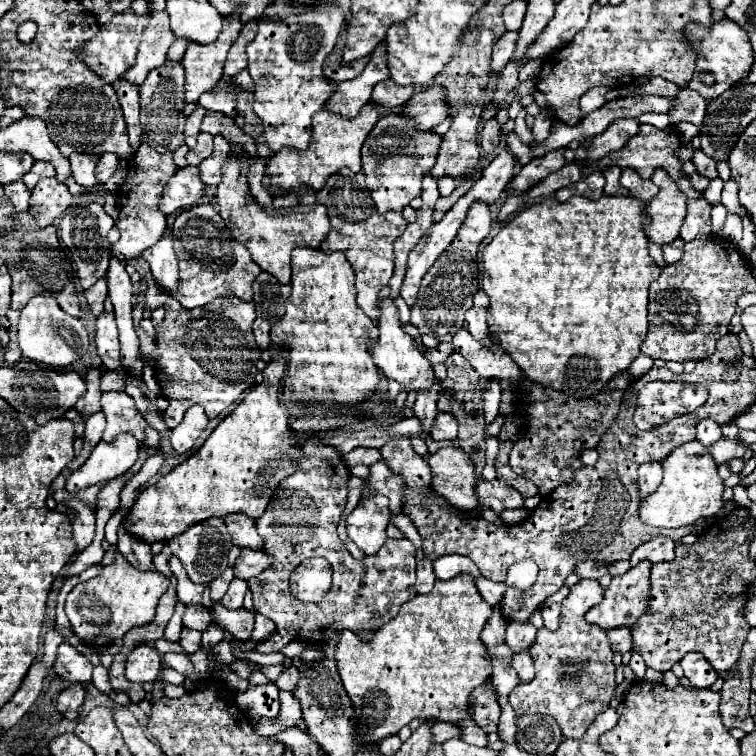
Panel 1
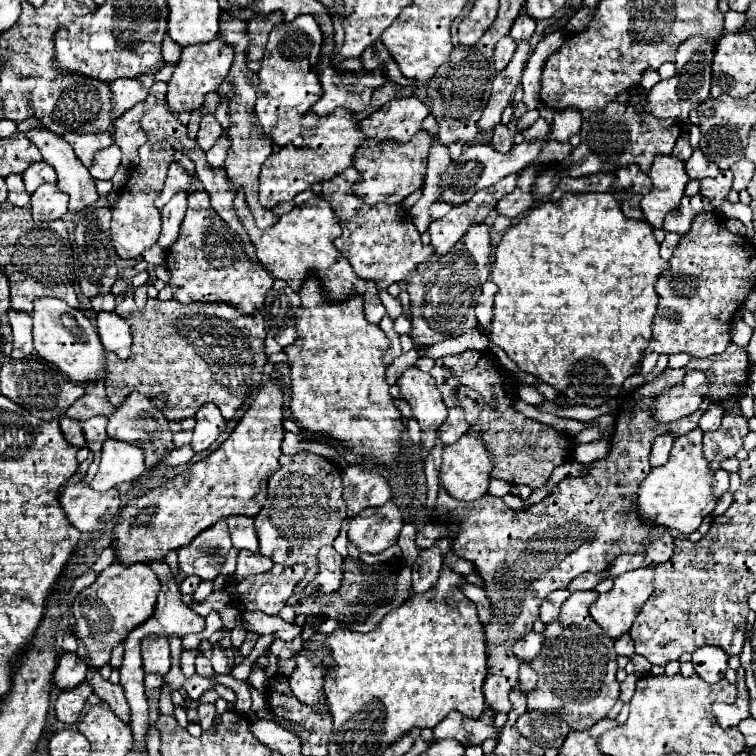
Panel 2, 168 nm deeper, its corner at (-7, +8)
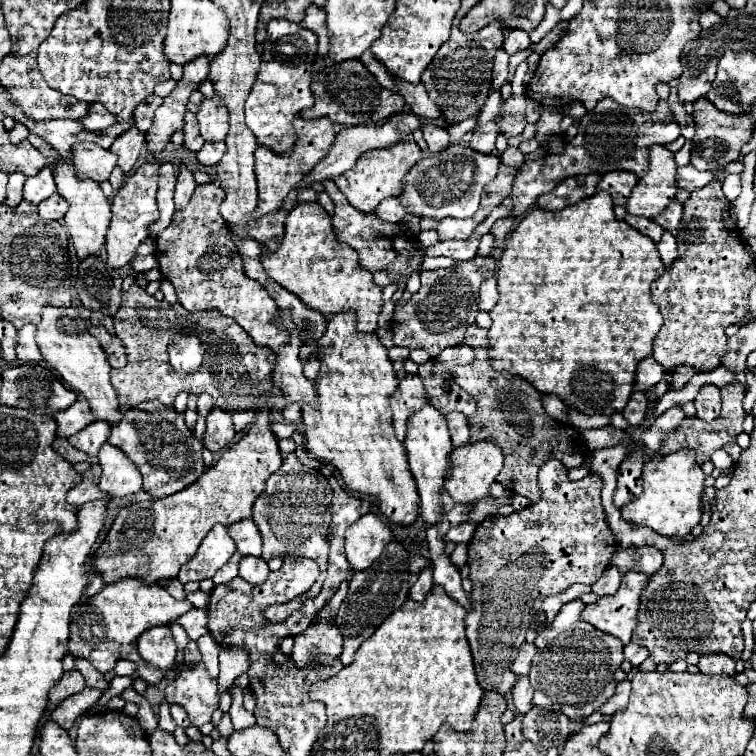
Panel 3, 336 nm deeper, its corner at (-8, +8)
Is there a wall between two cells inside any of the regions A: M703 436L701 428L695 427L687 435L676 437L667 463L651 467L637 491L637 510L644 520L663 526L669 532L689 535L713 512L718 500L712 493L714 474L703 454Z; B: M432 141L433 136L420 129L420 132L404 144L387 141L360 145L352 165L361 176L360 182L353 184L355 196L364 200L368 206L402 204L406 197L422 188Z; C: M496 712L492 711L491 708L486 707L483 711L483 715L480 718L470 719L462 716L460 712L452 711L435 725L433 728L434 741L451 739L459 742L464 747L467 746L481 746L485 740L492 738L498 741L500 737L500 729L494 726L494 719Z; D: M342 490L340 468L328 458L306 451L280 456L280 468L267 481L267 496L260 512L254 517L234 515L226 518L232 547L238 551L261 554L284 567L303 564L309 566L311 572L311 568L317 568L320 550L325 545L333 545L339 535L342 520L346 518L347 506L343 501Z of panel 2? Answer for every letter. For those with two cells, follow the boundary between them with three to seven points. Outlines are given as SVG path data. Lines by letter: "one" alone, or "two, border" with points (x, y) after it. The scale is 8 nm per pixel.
A: one
B: one
C: one
D: two, border (254, 517), (253, 526), (257, 536), (258, 552)

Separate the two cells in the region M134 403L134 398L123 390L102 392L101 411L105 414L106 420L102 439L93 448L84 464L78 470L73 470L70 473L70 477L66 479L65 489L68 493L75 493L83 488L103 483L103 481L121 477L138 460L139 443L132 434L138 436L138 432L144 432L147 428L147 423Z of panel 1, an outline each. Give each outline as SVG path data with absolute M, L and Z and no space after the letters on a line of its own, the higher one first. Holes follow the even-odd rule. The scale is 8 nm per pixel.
M123 390L102 392L101 411L106 420L102 439L112 441L120 432L131 432L138 436L138 432L146 430L146 420L134 403L134 398Z
M120 432L112 441L100 439L84 464L70 473L65 489L68 493L75 493L123 476L138 460L138 452L138 440L131 432Z

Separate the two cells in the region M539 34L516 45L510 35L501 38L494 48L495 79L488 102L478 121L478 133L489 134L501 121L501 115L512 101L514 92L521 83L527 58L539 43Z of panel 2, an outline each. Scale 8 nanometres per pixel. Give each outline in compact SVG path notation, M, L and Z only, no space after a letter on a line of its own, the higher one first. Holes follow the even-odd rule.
M535 34L530 40L520 41L507 67L496 71L488 102L479 117L478 133L489 134L500 123L503 111L511 104L514 92L521 83L527 58L539 41L539 34Z
M510 35L501 38L494 48L494 66L496 71L504 70L511 62L512 56L516 51L516 42Z

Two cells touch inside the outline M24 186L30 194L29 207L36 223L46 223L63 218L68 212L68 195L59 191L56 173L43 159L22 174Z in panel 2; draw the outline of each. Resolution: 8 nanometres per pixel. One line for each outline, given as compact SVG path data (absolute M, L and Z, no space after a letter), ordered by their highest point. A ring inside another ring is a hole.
M43 159L29 165L29 168L23 172L22 177L28 194L36 192L40 184L56 183L55 170Z
M56 183L40 184L36 192L30 194L29 207L36 223L46 223L63 218L65 213L68 212L68 195L59 191Z

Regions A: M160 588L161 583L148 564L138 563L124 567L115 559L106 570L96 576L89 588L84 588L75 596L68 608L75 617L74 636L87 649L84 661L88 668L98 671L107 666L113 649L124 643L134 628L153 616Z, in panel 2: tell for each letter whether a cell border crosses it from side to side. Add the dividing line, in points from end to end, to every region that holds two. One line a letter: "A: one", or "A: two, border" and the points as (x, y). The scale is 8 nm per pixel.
A: one

